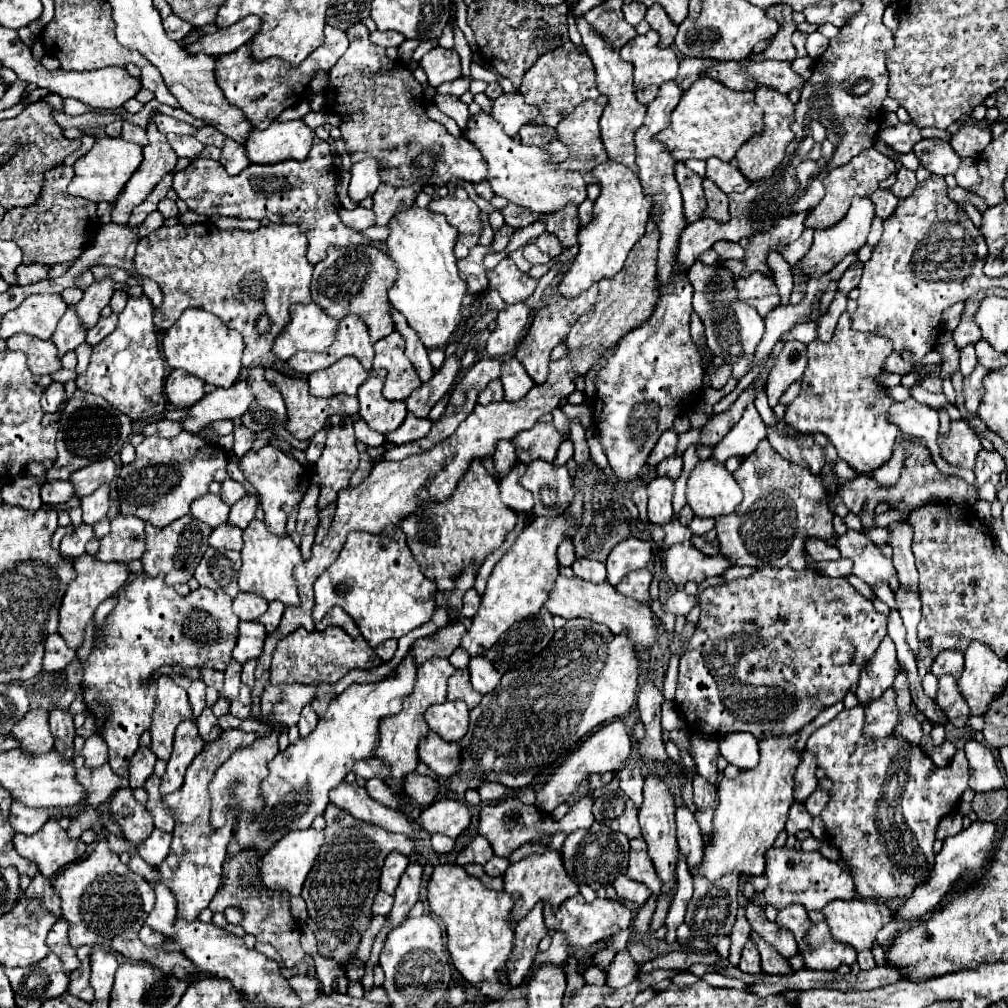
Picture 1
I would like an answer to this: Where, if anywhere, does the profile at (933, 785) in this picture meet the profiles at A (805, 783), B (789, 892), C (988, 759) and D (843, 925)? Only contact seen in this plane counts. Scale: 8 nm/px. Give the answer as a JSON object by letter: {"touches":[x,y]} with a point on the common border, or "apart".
{"A":{"touches":[813,756]},"B":{"touches":[851,876]},"C":{"touches":[968,764]},"D":{"touches":[875,900]}}

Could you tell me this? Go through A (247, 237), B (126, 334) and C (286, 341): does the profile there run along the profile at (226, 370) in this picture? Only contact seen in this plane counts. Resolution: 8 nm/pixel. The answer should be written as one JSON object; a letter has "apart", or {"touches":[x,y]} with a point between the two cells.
{"A":{"touches":[221,320]},"B":{"touches":[162,353]},"C":"apart"}

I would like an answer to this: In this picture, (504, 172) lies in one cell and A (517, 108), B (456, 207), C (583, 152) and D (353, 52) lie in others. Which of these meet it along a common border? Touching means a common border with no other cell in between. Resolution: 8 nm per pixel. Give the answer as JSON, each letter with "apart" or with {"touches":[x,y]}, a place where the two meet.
{"A":{"touches":[501,126]},"B":"apart","C":{"touches":[573,169]},"D":{"touches":[479,152]}}

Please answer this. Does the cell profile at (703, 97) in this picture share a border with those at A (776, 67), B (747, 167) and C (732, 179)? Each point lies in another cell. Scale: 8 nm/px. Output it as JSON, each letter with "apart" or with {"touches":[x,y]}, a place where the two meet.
{"A":{"touches":[725,85]},"B":{"touches":[762,124]},"C":{"touches":[717,158]}}

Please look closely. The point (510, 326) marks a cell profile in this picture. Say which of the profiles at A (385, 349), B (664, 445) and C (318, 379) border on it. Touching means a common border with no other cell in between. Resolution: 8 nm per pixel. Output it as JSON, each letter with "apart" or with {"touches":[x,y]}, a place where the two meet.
{"A":"apart","B":"apart","C":"apart"}

